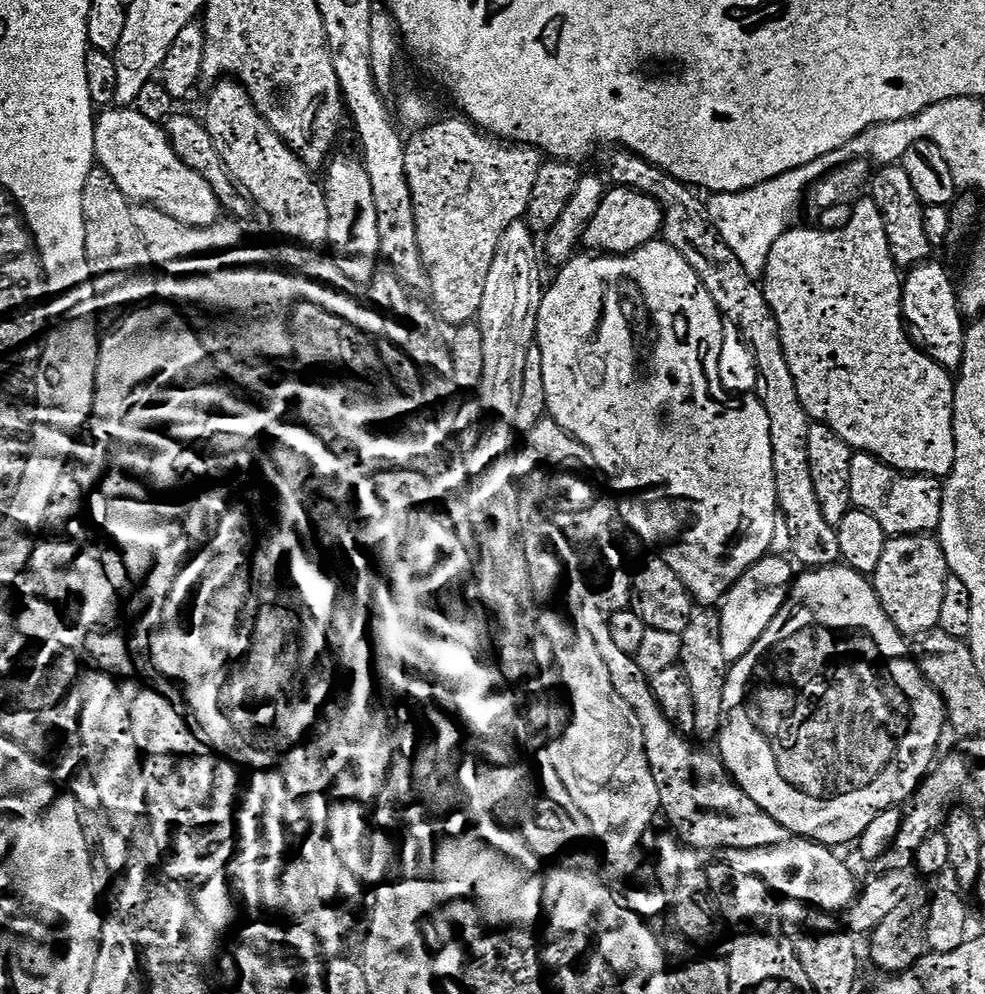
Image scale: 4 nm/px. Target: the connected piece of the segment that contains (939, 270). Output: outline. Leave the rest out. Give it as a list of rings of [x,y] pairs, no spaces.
[[[932,263],[917,264],[903,277],[900,307],[904,323],[914,333],[922,351],[936,364],[956,370],[964,357],[965,313],[960,306],[957,285],[952,285],[951,274],[942,265]]]

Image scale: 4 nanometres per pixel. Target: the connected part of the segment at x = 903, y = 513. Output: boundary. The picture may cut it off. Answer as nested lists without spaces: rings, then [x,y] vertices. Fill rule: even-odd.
[[[856,452],[848,464],[848,498],[853,509],[870,514],[874,522],[882,526],[885,537],[922,536],[940,531],[944,501],[941,481],[931,476],[901,474],[889,468],[887,464],[880,463],[876,457],[868,455],[867,452]]]

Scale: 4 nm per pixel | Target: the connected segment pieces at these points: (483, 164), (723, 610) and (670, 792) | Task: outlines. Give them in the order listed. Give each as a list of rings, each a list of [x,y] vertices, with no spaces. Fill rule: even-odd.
[[[467,119],[444,120],[435,122],[420,131],[413,131],[407,137],[404,145],[405,152],[405,174],[408,179],[408,195],[412,197],[412,217],[414,226],[418,230],[418,251],[420,261],[424,264],[424,272],[428,275],[426,285],[427,291],[432,291],[431,303],[434,305],[434,312],[445,324],[468,324],[477,319],[479,307],[482,303],[482,294],[485,293],[486,276],[490,271],[490,264],[494,260],[495,250],[498,249],[498,242],[503,236],[503,232],[515,221],[525,215],[528,203],[530,202],[531,190],[534,189],[535,179],[542,163],[542,156],[537,149],[527,146],[513,146],[508,142],[501,142],[485,134],[475,124]]]
[[[775,554],[764,556],[757,564],[746,569],[725,594],[718,608],[718,615],[722,654],[726,654],[729,662],[743,661],[754,642],[762,638],[766,626],[774,622],[778,610],[782,610],[782,606],[788,601],[788,593],[794,583],[794,571],[792,572],[793,565],[785,560]]]
[[[613,651],[605,655],[607,668],[610,672],[614,690],[623,701],[631,707],[635,714],[636,720],[640,721],[643,728],[644,745],[646,746],[647,760],[650,762],[651,774],[654,775],[654,784],[658,787],[659,802],[663,815],[666,814],[670,820],[671,826],[678,834],[677,839],[685,846],[690,846],[692,850],[699,851],[702,846],[718,846],[720,844],[720,828],[724,828],[724,820],[720,820],[718,816],[706,816],[702,818],[702,814],[698,814],[698,802],[692,802],[698,790],[696,784],[696,776],[699,773],[723,773],[723,763],[719,757],[694,750],[687,742],[688,740],[673,726],[673,723],[666,717],[664,711],[657,702],[657,698],[653,693],[651,681],[649,677],[642,671],[635,662],[633,657],[630,657],[621,652]]]

